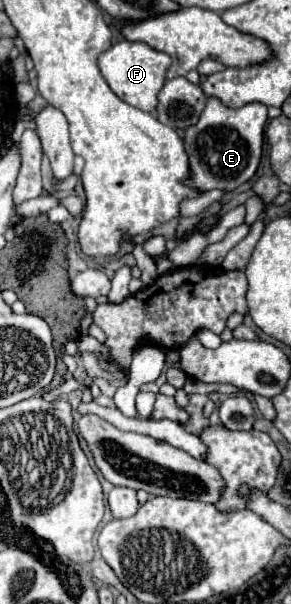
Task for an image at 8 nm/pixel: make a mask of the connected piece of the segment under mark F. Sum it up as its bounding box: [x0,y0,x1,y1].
[99,40,171,112]

